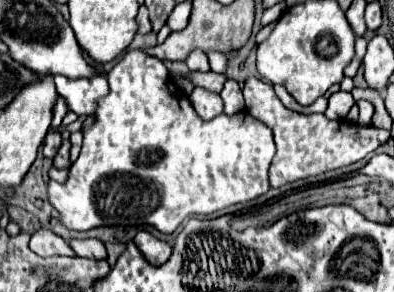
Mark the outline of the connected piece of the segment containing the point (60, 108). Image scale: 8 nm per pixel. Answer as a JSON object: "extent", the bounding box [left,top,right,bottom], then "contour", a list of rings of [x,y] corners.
{"extent":[51,96,68,129],"contour":[[[59,96],[57,99],[57,104],[55,104],[55,108],[53,110],[53,120],[51,122],[51,126],[53,129],[57,129],[58,127],[53,127],[54,125],[60,125],[62,122],[62,119],[68,112],[67,105],[65,104],[65,100]]]}

